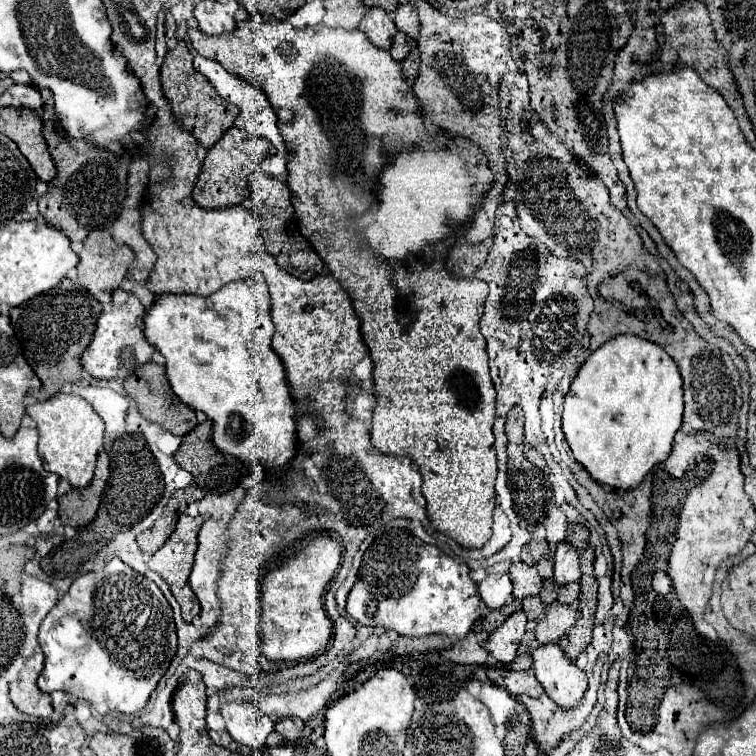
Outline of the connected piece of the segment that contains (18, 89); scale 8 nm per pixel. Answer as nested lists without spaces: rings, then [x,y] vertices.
[[[13,84],[7,90],[13,98],[13,106],[15,108],[31,108],[35,112],[43,110],[43,101],[39,90],[31,84]]]

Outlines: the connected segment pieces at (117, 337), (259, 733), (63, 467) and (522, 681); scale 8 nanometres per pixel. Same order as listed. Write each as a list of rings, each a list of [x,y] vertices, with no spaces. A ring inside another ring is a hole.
[[[117,288],[113,292],[113,310],[103,312],[99,316],[93,340],[81,356],[83,370],[89,372],[93,378],[121,378],[123,380],[129,374],[133,374],[137,366],[149,362],[155,348],[143,336],[143,316],[145,316],[143,304],[133,294]]]
[[[229,702],[221,706],[227,732],[249,748],[263,748],[267,736],[273,732],[273,720],[263,716],[249,702]]]
[[[57,394],[47,402],[27,406],[27,414],[39,430],[39,456],[47,472],[67,480],[73,488],[85,488],[93,478],[95,460],[103,444],[103,420],[93,406],[75,394]]]
[[[487,668],[487,678],[499,688],[505,688],[511,696],[527,694],[531,698],[539,698],[543,694],[543,688],[537,682],[533,670],[515,672],[515,670],[505,670],[505,668]]]

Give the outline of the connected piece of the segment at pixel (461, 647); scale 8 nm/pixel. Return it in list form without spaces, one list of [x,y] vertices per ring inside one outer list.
[[[469,634],[465,640],[457,642],[451,650],[443,652],[443,658],[455,662],[455,664],[477,664],[483,666],[487,662],[487,652],[481,646],[481,640],[485,640],[487,634]]]

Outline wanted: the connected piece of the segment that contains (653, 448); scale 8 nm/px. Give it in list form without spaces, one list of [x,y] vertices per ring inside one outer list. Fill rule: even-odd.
[[[627,334],[597,348],[581,366],[565,396],[563,432],[575,460],[595,482],[631,490],[655,464],[667,460],[681,416],[683,388],[677,364],[659,344]]]

